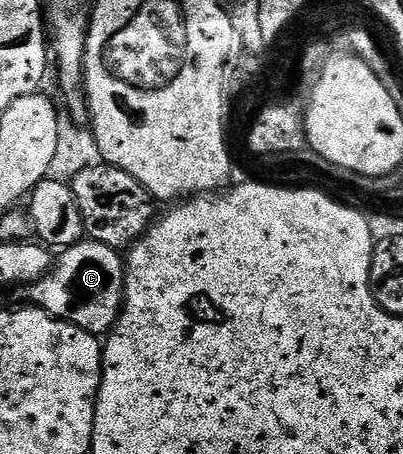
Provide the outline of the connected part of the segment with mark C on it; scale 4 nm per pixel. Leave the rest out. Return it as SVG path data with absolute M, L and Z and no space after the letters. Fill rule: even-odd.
M82 239L78 245L60 250L55 267L50 269L49 274L43 280L32 286L28 293L30 299L33 300L30 302L44 309L51 316L94 335L108 334L117 323L117 317L121 314L121 307L125 299L125 263L122 254L103 243Z

